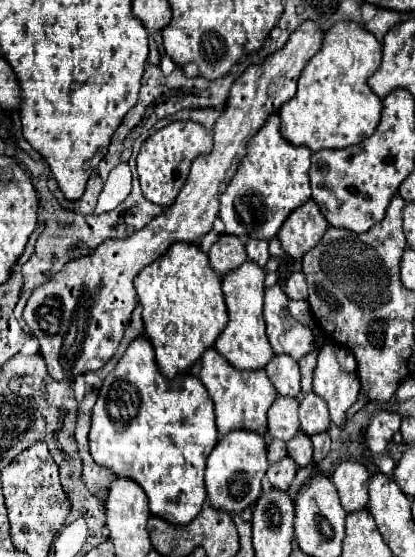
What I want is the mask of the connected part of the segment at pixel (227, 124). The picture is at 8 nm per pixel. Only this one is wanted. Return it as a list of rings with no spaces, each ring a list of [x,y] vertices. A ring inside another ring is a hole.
[[[304,21],[290,35],[288,43],[282,49],[274,51],[262,63],[250,65],[234,81],[230,95],[228,95],[228,103],[226,103],[222,115],[216,119],[216,125],[212,129],[214,131],[214,149],[208,155],[200,155],[194,159],[194,163],[190,167],[190,175],[188,175],[182,191],[178,193],[176,201],[164,209],[162,215],[154,217],[148,225],[138,233],[134,233],[132,237],[108,239],[102,245],[98,245],[90,255],[84,255],[80,259],[72,259],[50,281],[46,281],[44,285],[40,285],[32,291],[28,305],[26,305],[26,311],[24,311],[24,321],[30,327],[30,333],[38,339],[40,353],[46,361],[48,373],[54,379],[58,379],[58,381],[70,379],[72,381],[78,373],[100,369],[116,353],[116,349],[124,337],[124,329],[130,321],[130,315],[138,303],[136,289],[134,289],[132,281],[140,273],[140,269],[144,269],[146,265],[156,261],[162,253],[166,253],[166,249],[172,243],[176,243],[176,241],[200,243],[200,239],[212,229],[212,223],[218,215],[218,193],[222,193],[222,185],[226,185],[230,175],[234,175],[234,165],[238,165],[238,161],[242,159],[242,153],[244,153],[248,139],[264,125],[264,121],[270,113],[278,113],[280,105],[294,97],[296,81],[298,81],[304,65],[314,57],[314,53],[318,53],[322,39],[324,39],[324,31],[318,27],[320,25],[314,21]]]

